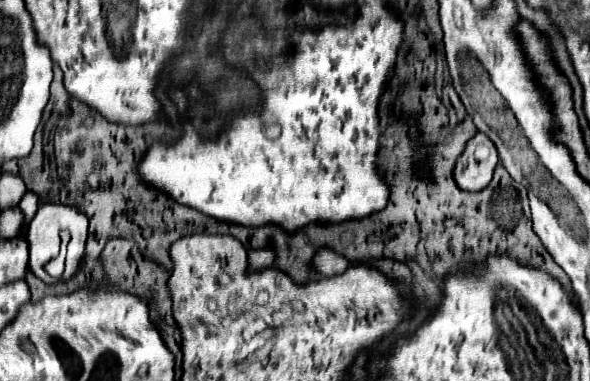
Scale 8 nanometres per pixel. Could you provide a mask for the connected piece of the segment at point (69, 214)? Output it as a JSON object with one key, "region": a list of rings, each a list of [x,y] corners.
{"region":[[[42,203],[34,215],[34,219],[30,221],[28,225],[28,231],[26,231],[26,241],[30,245],[30,261],[28,261],[28,269],[38,277],[42,279],[44,283],[56,283],[56,279],[52,279],[48,273],[44,273],[42,265],[46,261],[50,261],[54,255],[58,255],[58,249],[60,249],[60,237],[58,237],[58,231],[60,229],[68,229],[70,235],[72,235],[72,241],[68,245],[68,257],[66,257],[66,271],[62,275],[62,279],[70,279],[76,271],[78,271],[78,265],[82,261],[82,255],[84,255],[84,245],[86,245],[86,239],[88,239],[88,217],[76,209],[76,207],[68,207],[68,205],[54,205],[54,203]]]}

